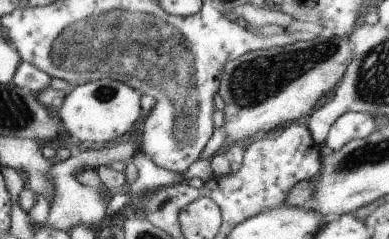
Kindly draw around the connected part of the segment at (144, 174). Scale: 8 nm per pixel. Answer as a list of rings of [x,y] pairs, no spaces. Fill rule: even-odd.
[[[141,150],[134,154],[132,159],[137,168],[137,180],[129,188],[129,192],[133,195],[141,195],[147,191],[155,192],[157,189],[183,182],[181,173],[156,166]]]

